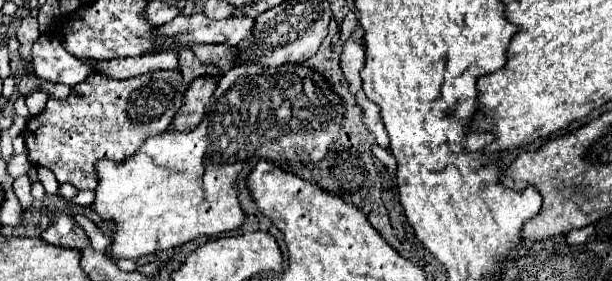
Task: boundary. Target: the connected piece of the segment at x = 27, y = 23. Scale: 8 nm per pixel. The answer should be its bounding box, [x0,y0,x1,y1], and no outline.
[16,17,40,61]

